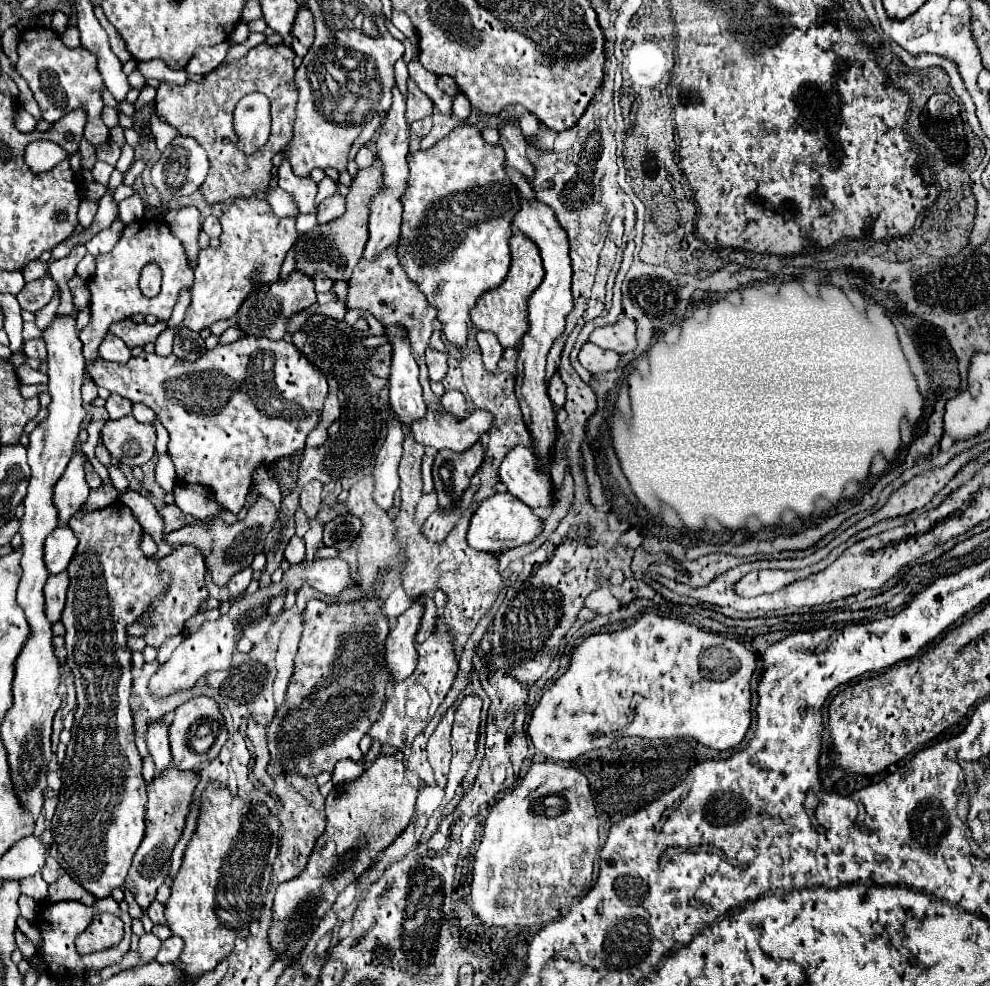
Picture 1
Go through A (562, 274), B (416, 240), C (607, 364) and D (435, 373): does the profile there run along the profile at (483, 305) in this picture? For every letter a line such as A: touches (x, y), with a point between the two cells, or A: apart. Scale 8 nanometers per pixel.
A: touches (537, 286)
B: touches (500, 283)
C: apart
D: apart

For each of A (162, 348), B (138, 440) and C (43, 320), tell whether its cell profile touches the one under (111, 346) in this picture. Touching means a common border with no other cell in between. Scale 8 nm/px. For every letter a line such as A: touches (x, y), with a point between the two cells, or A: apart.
A: apart
B: apart
C: apart

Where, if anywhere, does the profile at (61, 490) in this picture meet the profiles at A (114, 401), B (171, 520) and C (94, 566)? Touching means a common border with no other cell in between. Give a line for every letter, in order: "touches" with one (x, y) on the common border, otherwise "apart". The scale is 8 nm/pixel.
A: apart
B: apart
C: touches (72, 516)

